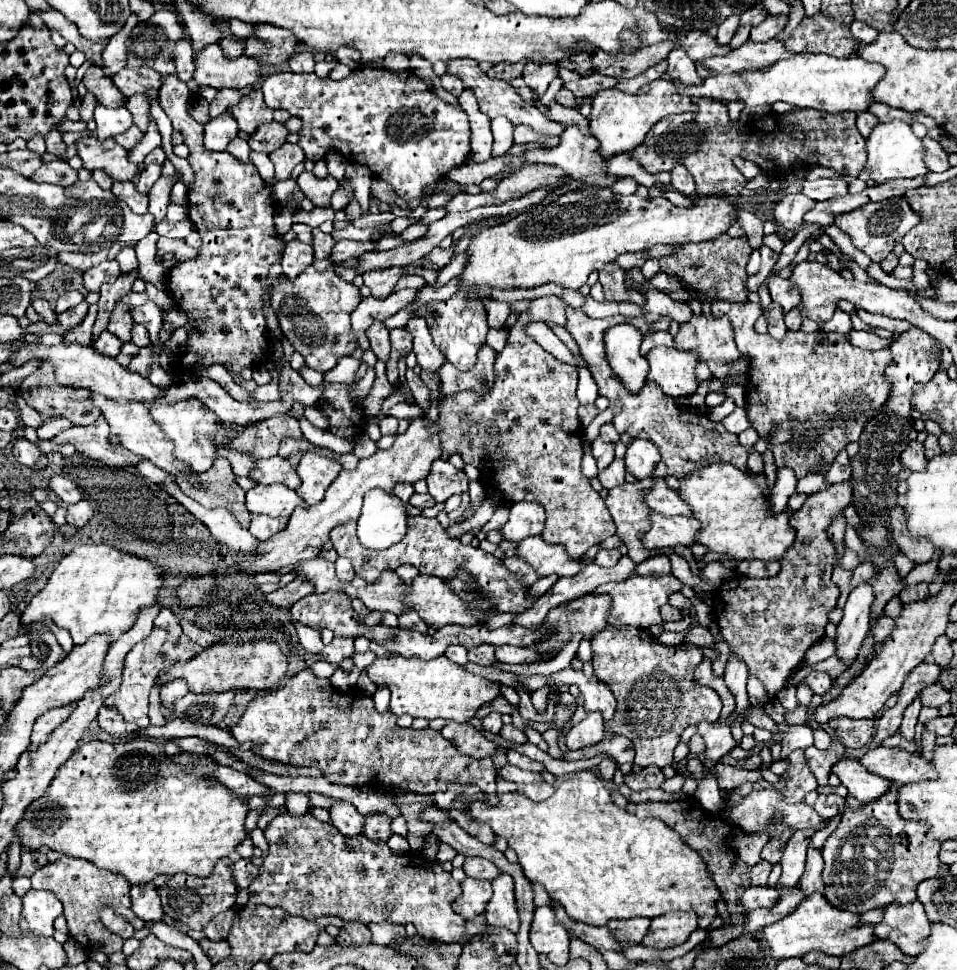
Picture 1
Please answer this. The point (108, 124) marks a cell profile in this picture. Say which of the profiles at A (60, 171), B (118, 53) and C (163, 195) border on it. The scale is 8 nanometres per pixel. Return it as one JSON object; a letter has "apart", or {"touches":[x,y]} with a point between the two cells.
{"A":"apart","B":"apart","C":"apart"}

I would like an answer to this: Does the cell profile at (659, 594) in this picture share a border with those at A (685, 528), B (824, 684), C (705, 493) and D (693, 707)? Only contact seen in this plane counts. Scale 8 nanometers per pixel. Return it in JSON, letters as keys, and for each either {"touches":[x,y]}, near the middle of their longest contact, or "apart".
{"A":"apart","B":"apart","C":"apart","D":{"touches":[627,625]}}

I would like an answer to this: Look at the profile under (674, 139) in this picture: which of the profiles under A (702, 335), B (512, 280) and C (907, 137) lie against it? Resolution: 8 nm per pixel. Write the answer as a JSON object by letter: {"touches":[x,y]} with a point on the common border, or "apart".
{"A":"apart","B":{"touches":[710,194]},"C":{"touches":[866,158]}}

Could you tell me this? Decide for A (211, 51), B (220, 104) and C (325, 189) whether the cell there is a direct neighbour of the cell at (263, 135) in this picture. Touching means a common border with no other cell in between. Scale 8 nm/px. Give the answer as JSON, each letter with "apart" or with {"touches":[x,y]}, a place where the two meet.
{"A":"apart","B":"apart","C":"apart"}

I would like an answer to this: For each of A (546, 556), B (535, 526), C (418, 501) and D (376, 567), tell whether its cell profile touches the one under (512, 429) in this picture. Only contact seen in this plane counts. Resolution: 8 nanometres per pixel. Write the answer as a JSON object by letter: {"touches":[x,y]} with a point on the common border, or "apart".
{"A":{"touches":[561,546]},"B":{"touches":[539,504]},"C":"apart","D":{"touches":[450,536]}}

